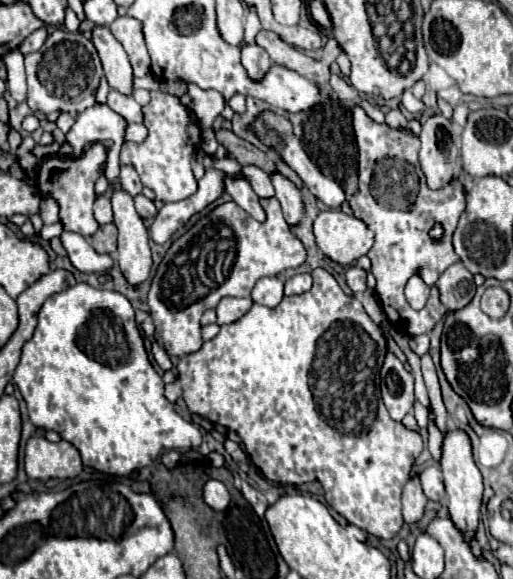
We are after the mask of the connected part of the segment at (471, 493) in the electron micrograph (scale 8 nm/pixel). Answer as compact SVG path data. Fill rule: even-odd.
M450 428L444 434L442 440L442 458L440 458L440 470L444 474L446 484L446 496L448 496L448 510L452 522L464 532L464 538L470 542L470 538L476 532L478 520L480 520L480 504L482 504L482 474L472 458L472 446L470 438L460 428Z

